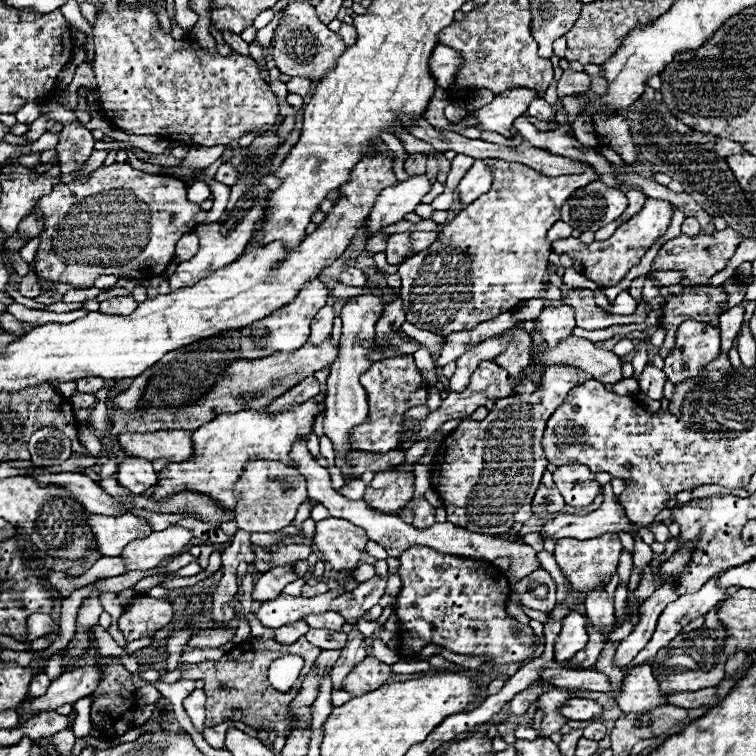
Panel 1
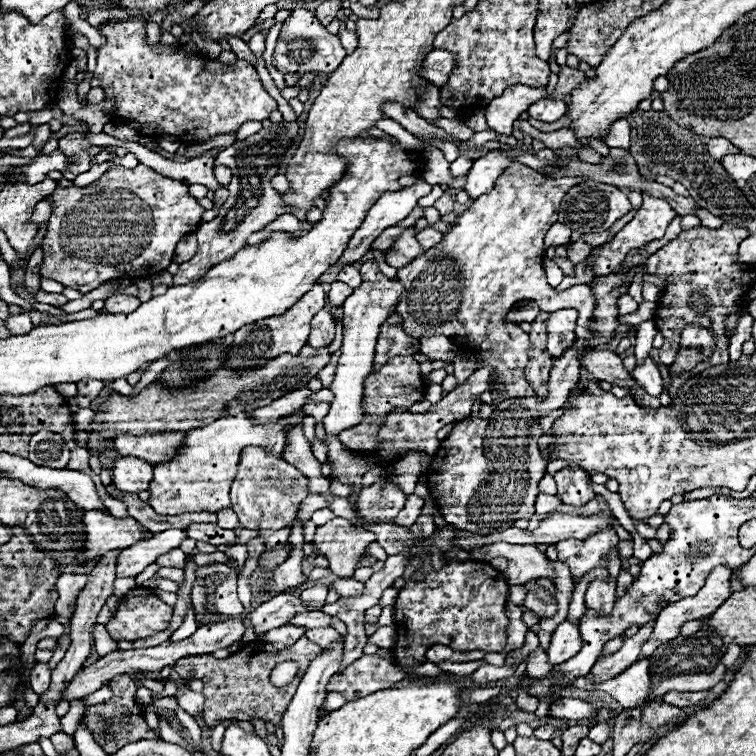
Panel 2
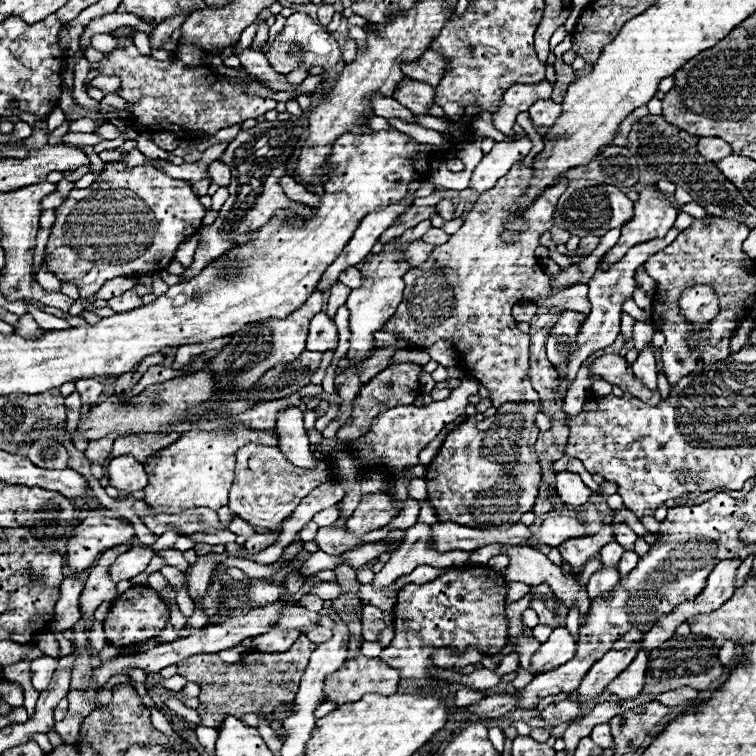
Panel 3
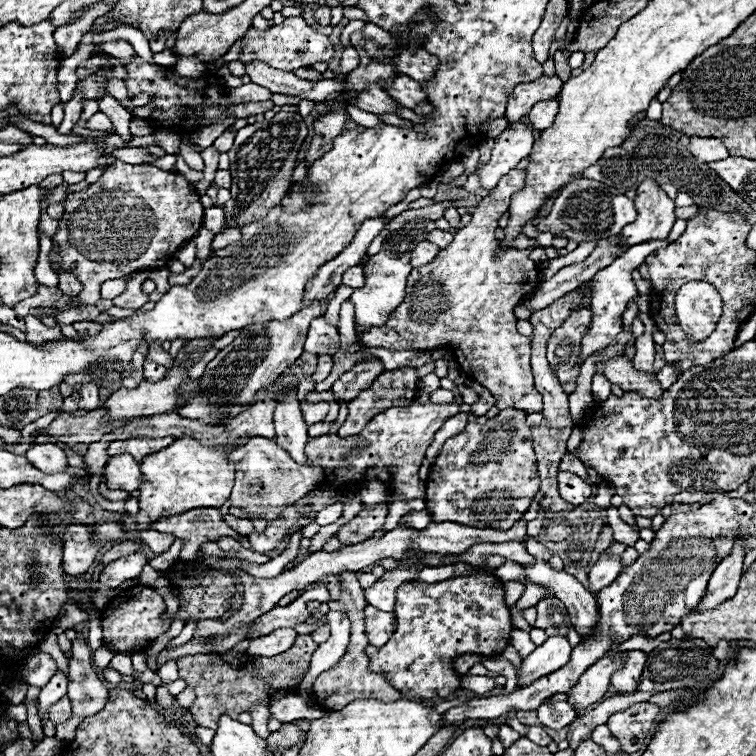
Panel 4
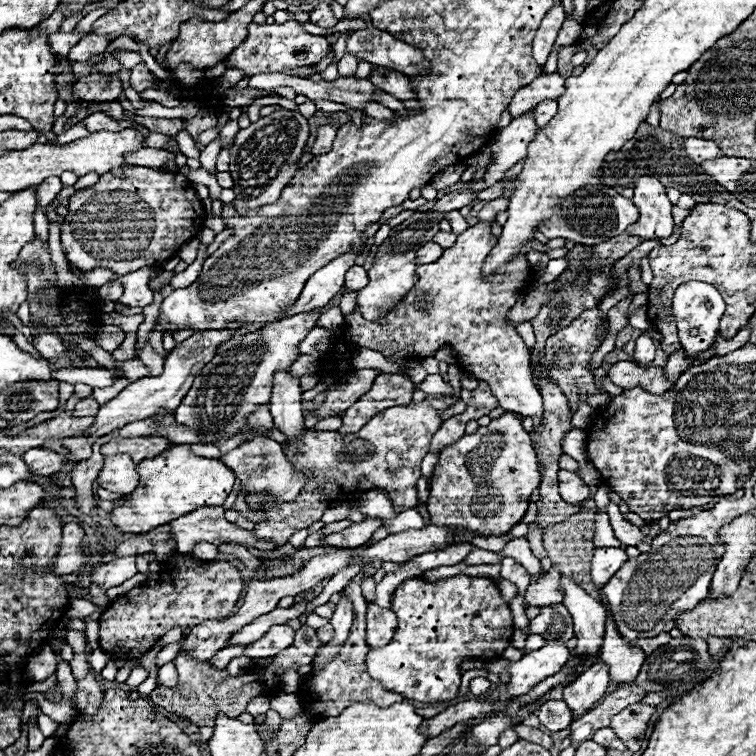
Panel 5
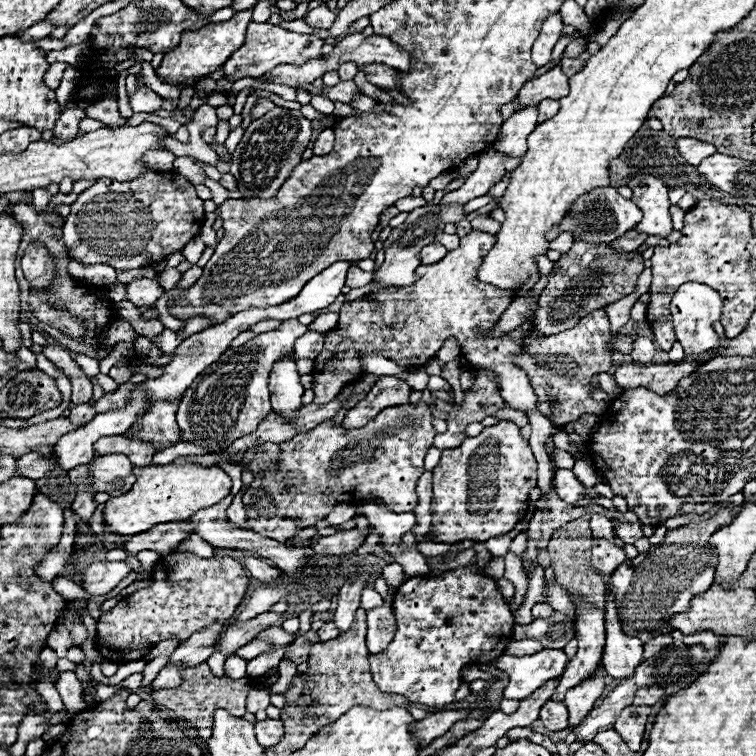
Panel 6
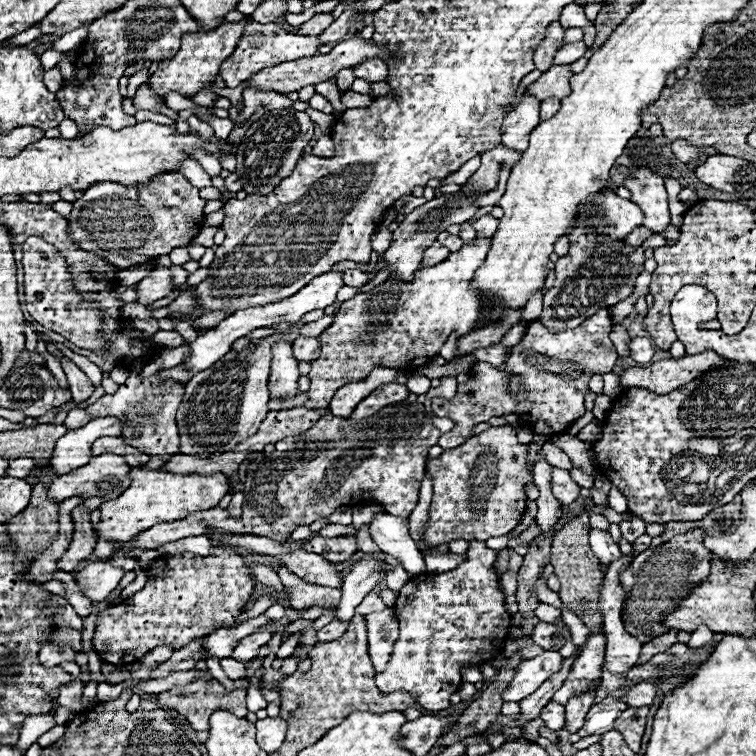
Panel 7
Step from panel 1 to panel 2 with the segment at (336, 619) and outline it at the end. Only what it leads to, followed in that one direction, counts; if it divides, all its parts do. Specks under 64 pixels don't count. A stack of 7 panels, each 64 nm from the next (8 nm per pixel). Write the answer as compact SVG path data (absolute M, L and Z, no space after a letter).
M316 610L316 612L310 612L310 614L298 614L298 616L294 616L290 620L290 624L294 624L294 626L306 626L306 628L328 628L328 626L332 626L332 620L334 620L334 616Z

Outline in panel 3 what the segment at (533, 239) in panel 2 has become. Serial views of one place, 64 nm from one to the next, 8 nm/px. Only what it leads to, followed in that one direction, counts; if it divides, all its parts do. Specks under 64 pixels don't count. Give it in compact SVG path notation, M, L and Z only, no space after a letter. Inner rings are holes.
M516 164L510 168L510 172L506 176L502 176L496 182L496 186L492 190L488 190L486 194L482 194L476 200L474 208L464 216L464 224L458 228L458 232L454 232L446 244L436 246L424 264L410 268L402 276L406 282L404 300L398 306L396 314L386 322L384 330L380 330L374 336L376 346L390 346L390 342L396 342L396 338L408 338L406 342L414 344L416 348L430 346L436 340L452 342L454 348L458 348L460 364L468 364L466 366L468 372L476 374L476 378L482 382L482 386L486 386L490 390L490 398L492 398L494 408L502 406L506 402L536 402L538 400L538 392L532 388L530 378L528 378L530 338L528 338L528 334L524 334L516 328L516 322L510 316L512 306L516 302L536 300L538 307L558 306L562 310L576 310L586 316L590 314L587 284L576 284L565 290L560 290L560 292L554 292L550 298L550 278L542 272L542 266L538 264L538 258L534 254L536 248L540 246L540 236L552 228L556 202L562 196L562 192L566 190L568 180L560 180L560 182L548 186L530 206L526 206L526 210L518 210L520 206L516 204L516 200L526 194L532 176L534 176L532 168ZM510 216L512 218L516 216L516 220L526 222L526 228L518 232L518 240L514 244L510 244L502 238L502 232L506 230L506 222Z

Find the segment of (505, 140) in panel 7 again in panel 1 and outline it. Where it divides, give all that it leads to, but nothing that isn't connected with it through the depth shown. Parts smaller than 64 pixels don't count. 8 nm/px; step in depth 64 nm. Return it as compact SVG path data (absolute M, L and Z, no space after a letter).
M476 160L474 166L464 174L464 178L458 182L458 202L460 204L470 204L474 198L486 194L492 184L492 174L490 168L486 166L484 160Z

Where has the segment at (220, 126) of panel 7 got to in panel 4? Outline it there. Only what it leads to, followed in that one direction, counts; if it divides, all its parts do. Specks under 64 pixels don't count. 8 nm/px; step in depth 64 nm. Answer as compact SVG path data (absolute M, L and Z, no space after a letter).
M206 148L206 150L202 150L202 158L204 158L204 170L202 170L204 178L200 182L196 182L194 186L200 194L206 194L208 186L214 180L214 170L218 168L218 152L214 152L212 148Z

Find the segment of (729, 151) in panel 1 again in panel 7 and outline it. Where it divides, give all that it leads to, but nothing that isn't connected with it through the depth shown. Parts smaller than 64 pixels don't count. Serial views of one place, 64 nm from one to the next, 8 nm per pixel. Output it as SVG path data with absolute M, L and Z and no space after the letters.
M674 140L674 142L672 142L672 152L674 152L676 158L680 158L680 162L686 162L686 164L688 164L688 162L694 162L698 156L718 154L714 148L704 148L704 150L700 150L700 148L688 144L686 140Z

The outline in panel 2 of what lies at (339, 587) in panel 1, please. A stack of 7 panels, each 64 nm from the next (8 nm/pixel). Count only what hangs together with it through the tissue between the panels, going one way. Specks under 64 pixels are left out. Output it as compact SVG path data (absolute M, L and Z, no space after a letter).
M282 592L282 594L272 596L270 600L262 602L256 610L252 610L250 624L252 624L252 630L256 630L256 632L268 632L272 628L284 626L296 614L310 612L310 610L314 610L314 608L310 608L306 602L302 602L294 594Z

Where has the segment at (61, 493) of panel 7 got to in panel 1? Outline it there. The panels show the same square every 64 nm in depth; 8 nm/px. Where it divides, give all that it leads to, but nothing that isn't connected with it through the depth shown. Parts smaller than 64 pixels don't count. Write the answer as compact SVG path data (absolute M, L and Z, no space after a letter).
M132 458L132 460L124 460L118 466L116 472L118 482L128 488L134 494L142 494L146 492L150 486L156 484L156 472L152 468L152 462L144 460L144 458Z

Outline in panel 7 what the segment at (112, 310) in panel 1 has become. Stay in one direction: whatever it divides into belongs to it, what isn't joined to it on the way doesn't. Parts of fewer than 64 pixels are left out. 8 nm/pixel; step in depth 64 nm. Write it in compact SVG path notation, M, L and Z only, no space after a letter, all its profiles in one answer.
M154 268L152 274L136 284L138 304L152 304L154 300L160 300L170 294L174 286L170 284L170 270L168 268Z

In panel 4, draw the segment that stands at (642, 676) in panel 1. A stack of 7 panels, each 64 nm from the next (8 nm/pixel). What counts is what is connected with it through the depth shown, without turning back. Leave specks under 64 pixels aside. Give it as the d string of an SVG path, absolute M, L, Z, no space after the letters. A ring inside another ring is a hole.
M518 628L512 630L512 642L510 644L520 652L522 658L526 658L526 654L530 654L536 648L536 644L530 640L530 634L526 634L526 632L518 630ZM630 650L626 666L612 676L612 686L618 694L634 694L640 684L640 674L646 664L646 654L642 650Z

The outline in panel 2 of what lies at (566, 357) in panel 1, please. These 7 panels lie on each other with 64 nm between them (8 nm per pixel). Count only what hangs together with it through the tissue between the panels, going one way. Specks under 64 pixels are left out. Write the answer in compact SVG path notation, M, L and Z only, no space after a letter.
M588 348L584 350L584 356L580 358L580 366L586 368L592 376L596 376L596 380L606 380L618 386L634 384L634 378L622 366L622 358L614 352Z

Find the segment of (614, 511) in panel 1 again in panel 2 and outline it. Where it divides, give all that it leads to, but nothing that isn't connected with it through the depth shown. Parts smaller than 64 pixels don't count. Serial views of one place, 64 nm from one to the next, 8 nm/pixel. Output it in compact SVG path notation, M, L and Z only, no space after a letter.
M602 510L598 514L592 516L572 516L572 514L552 514L550 518L544 518L540 522L540 526L529 532L527 530L520 530L520 528L508 528L504 532L498 534L488 534L488 536L480 536L480 534L472 534L472 532L458 532L458 546L466 550L466 546L482 546L482 542L508 542L511 544L558 544L560 540L568 540L568 538L576 538L576 540L584 540L594 536L596 532L600 532L602 528L612 528L616 524L616 518L612 516L610 510Z

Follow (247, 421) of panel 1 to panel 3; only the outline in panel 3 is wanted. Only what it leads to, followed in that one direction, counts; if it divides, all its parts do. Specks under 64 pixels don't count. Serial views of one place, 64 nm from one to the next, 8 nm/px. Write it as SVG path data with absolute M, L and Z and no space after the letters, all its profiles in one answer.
M240 424L224 430L190 430L170 448L162 450L158 456L148 458L146 472L150 474L148 486L144 488L144 502L154 514L178 514L188 508L210 508L218 510L228 506L228 490L234 480L236 452L246 446L246 442L258 442L264 446L278 446L276 430L252 430Z

